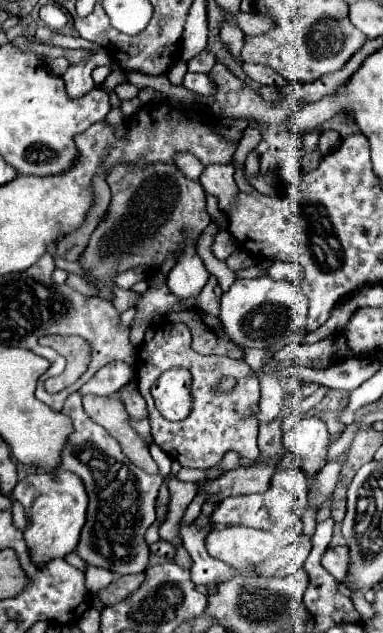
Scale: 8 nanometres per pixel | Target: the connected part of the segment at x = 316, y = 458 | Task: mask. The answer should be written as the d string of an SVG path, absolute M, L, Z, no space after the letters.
M318 416L302 418L290 432L284 434L284 444L290 452L302 458L304 472L310 476L310 480L314 480L318 470L324 466L328 436L326 422Z

